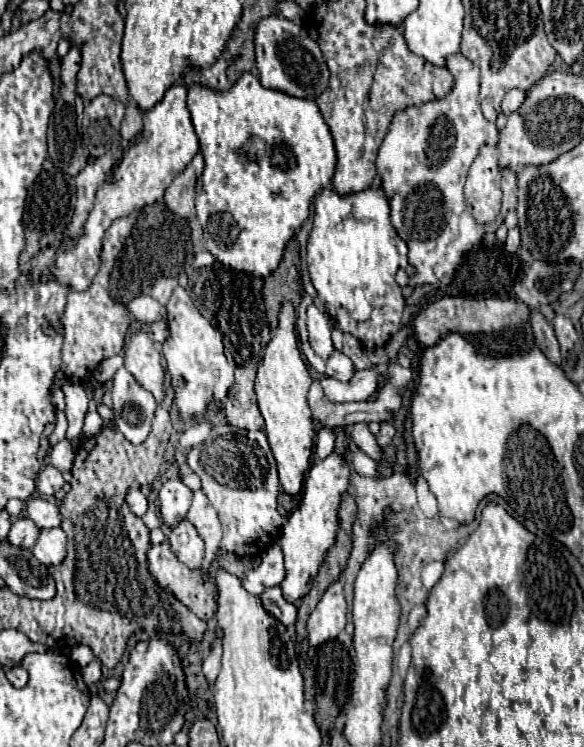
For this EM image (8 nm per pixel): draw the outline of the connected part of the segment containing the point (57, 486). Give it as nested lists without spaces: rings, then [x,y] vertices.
[[[47,464],[39,476],[37,476],[37,492],[45,494],[45,496],[53,496],[57,490],[61,490],[65,484],[61,472],[57,468],[53,468],[51,464]]]

